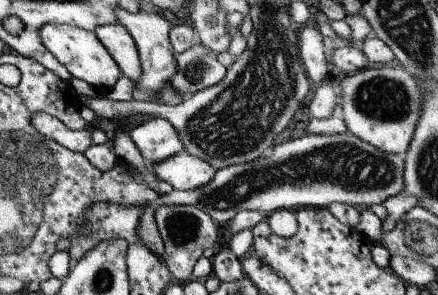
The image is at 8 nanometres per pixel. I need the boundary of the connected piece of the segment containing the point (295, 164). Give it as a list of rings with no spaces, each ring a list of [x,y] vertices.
[[[350,132],[330,136],[305,135],[271,147],[263,159],[217,169],[212,179],[197,188],[191,190],[172,188],[168,193],[160,195],[156,202],[143,207],[135,234],[144,247],[162,257],[163,243],[153,218],[155,207],[160,204],[194,206],[207,213],[216,225],[224,225],[240,210],[256,210],[266,216],[270,212],[281,209],[296,211],[301,207],[326,208],[332,202],[348,204],[360,210],[368,209],[370,205],[382,204],[386,198],[400,192],[403,192],[403,158],[400,155],[380,151],[368,142],[359,140]]]

